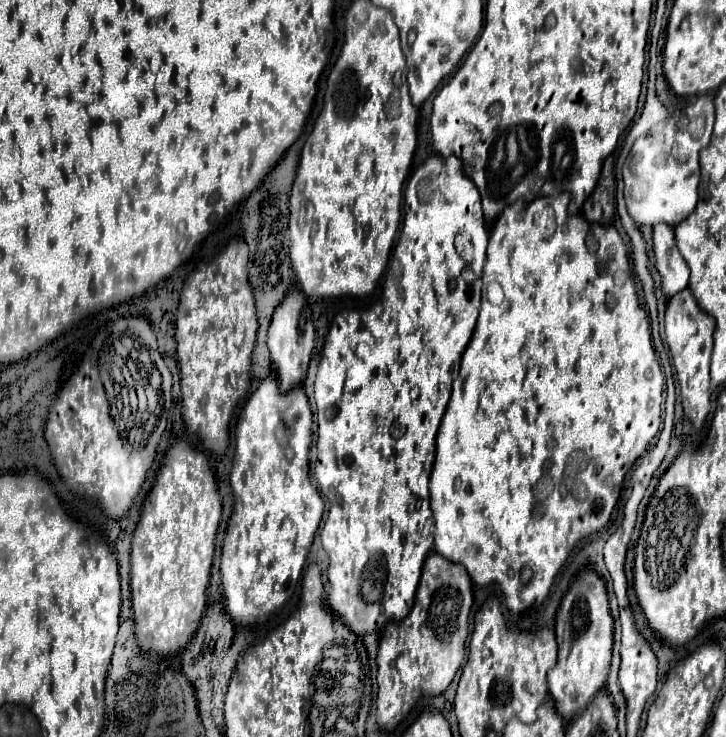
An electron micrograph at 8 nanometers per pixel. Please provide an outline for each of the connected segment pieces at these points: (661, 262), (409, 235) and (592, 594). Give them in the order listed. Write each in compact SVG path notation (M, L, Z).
M665 223L653 227L653 255L655 267L661 275L661 291L669 299L675 293L683 291L689 283L689 267L679 253L673 237L673 229Z
M433 155L407 181L403 229L401 229L399 241L393 249L389 271L383 277L383 289L381 289L379 303L373 303L367 309L359 309L359 311L345 309L341 313L337 313L335 325L331 325L325 345L323 345L319 373L315 379L317 423L319 423L315 479L317 479L321 495L325 499L329 499L329 503L331 503L327 521L321 529L323 549L329 555L327 605L357 635L383 631L383 627L389 621L407 617L407 611L411 611L411 607L413 607L423 561L433 547L433 515L431 515L433 511L431 511L431 501L429 501L429 475L431 475L431 467L433 467L433 459L435 459L435 437L437 437L437 429L439 429L439 423L443 419L443 413L445 413L445 407L447 407L447 401L451 395L451 383L453 383L453 377L457 375L461 355L463 355L463 351L473 335L475 323L477 323L477 313L481 307L481 289L483 289L481 273L483 273L483 263L485 263L487 239L489 239L489 227L481 215L481 197L479 197L475 183L471 183L471 179L467 179L467 175L461 173L459 159L441 159L441 157Z
M593 571L579 573L563 597L555 617L555 635L559 643L559 659L547 675L547 683L559 715L569 721L583 713L589 701L607 685L611 663L613 617L609 613L605 583Z

